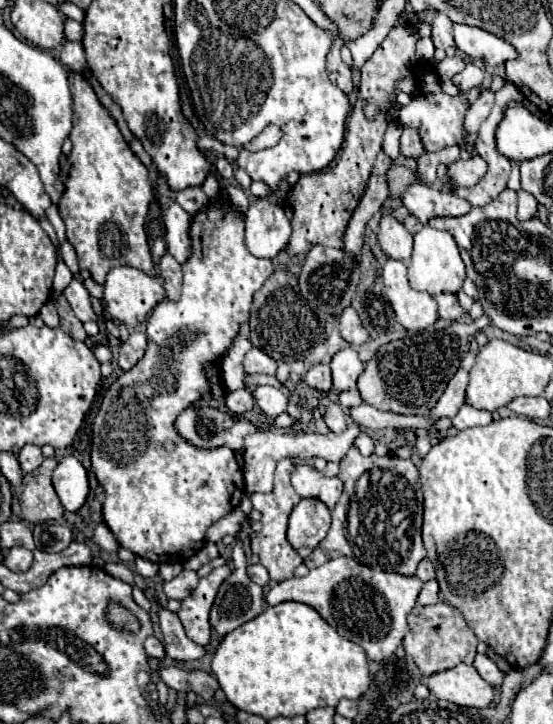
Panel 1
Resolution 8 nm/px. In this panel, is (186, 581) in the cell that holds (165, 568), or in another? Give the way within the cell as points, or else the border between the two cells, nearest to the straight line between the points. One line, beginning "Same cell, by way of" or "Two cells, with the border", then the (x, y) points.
Two cells, with the border (165, 582), (171, 581), (174, 577), (176, 577), (176, 575), (179, 575), (182, 572), (183, 568)

